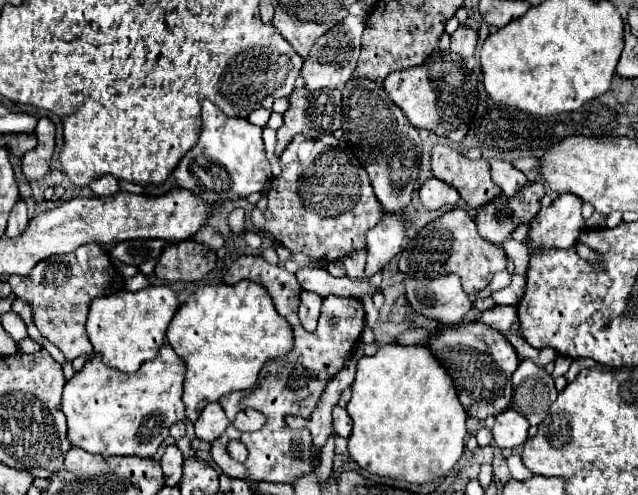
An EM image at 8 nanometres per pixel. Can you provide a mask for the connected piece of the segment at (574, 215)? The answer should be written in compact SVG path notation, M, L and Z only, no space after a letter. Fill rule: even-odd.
M559 195L547 209L541 209L529 223L527 247L531 253L539 249L563 247L569 249L577 243L579 233L585 229L581 217L581 199L577 195Z

